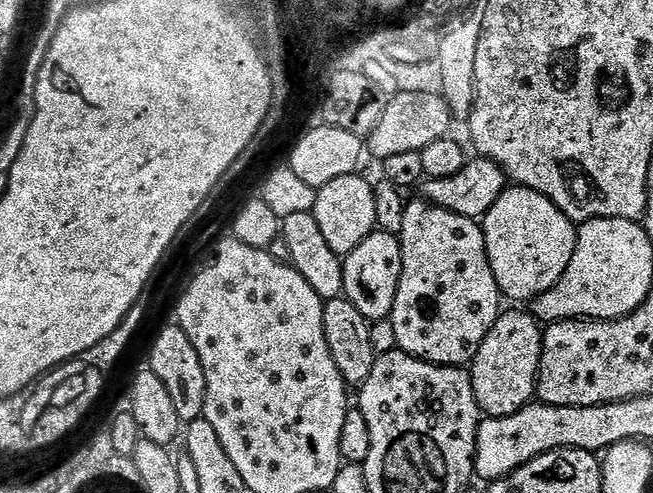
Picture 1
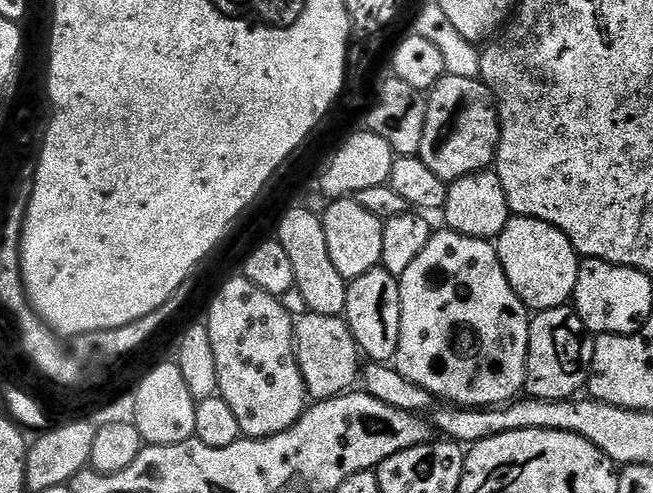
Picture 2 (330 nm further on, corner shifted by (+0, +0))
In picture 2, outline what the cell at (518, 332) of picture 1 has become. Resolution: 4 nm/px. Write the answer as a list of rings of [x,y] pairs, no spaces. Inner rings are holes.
[[[575,307],[535,313],[530,320],[524,392],[533,400],[570,400],[583,393],[592,369],[595,345],[593,333],[578,318]]]

